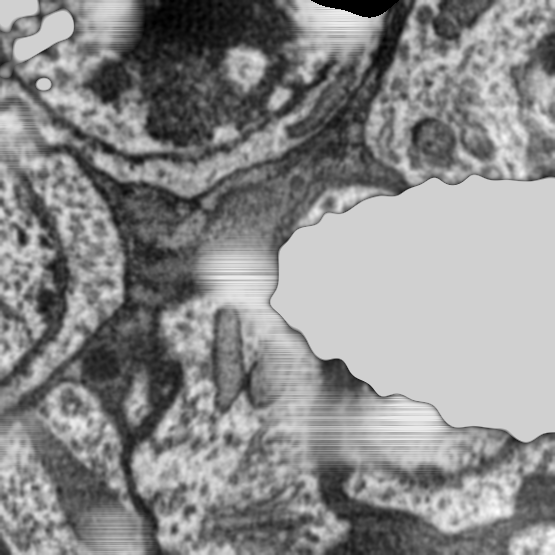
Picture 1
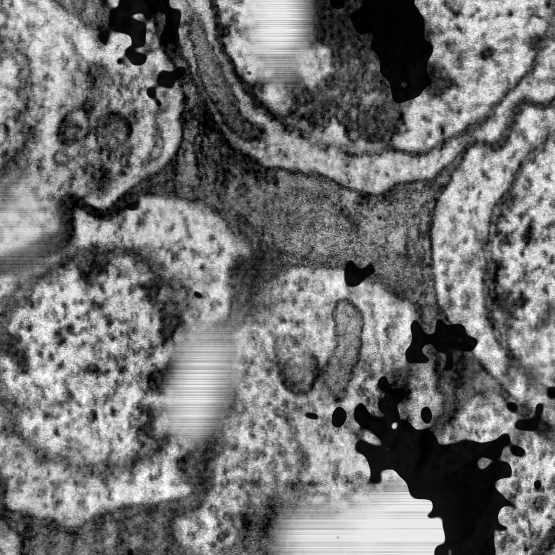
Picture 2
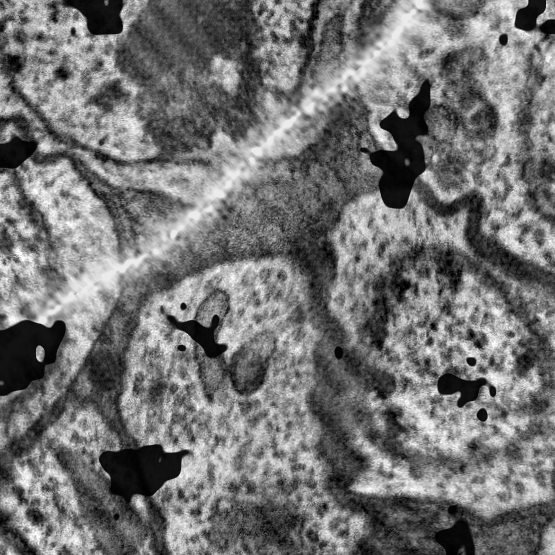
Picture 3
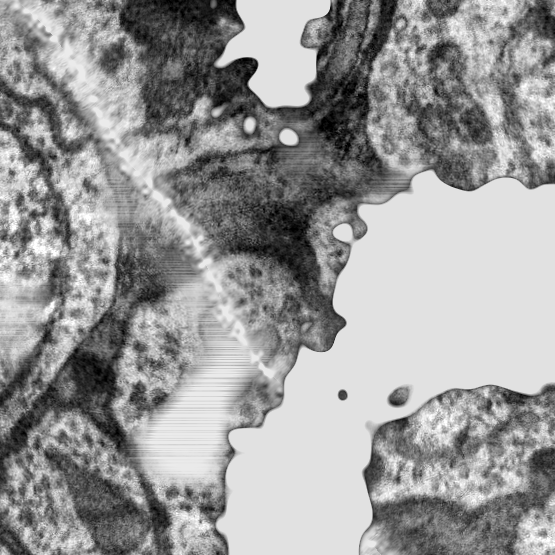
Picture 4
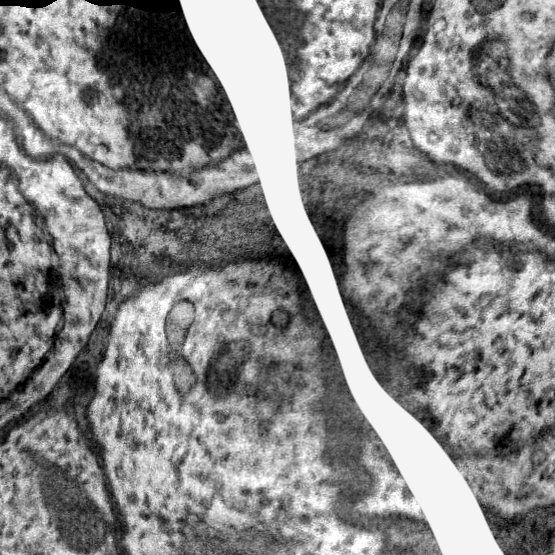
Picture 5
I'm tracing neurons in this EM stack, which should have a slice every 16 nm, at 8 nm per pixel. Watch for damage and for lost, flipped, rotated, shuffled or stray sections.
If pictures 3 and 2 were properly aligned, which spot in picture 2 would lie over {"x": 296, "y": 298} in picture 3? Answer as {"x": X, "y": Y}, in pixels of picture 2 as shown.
{"x": 263, "y": 303}

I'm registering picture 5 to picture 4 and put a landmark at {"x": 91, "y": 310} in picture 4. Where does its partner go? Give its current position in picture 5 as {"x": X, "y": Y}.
{"x": 87, "y": 318}

